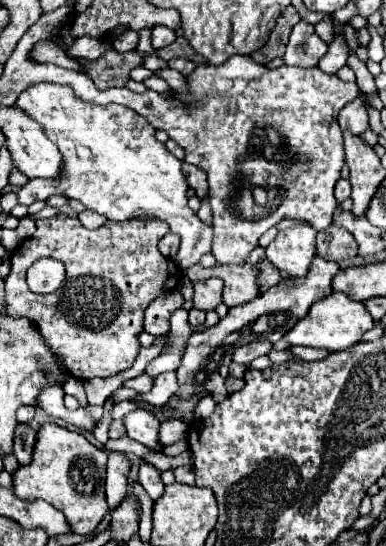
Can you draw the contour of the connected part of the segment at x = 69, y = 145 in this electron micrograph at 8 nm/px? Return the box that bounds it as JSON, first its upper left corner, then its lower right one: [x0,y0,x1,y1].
[16,82,212,270]

